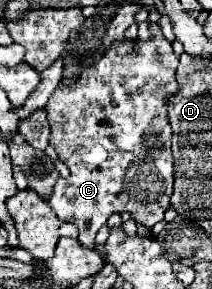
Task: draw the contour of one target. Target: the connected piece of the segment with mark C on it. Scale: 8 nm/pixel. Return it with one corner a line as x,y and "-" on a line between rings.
148,23
148,27
152,33
148,41
114,41
100,59
82,65
74,85
58,87
46,105
52,129
50,145
70,169
68,177
56,181
48,205
60,219
70,221
80,229
78,241
86,247
94,247
98,229
106,225
112,213
128,211
132,213
134,221
154,227
154,223
164,219
164,211
170,205
174,171
170,153
172,129
166,115
166,99
178,89
174,79
178,55
164,39
158,23

